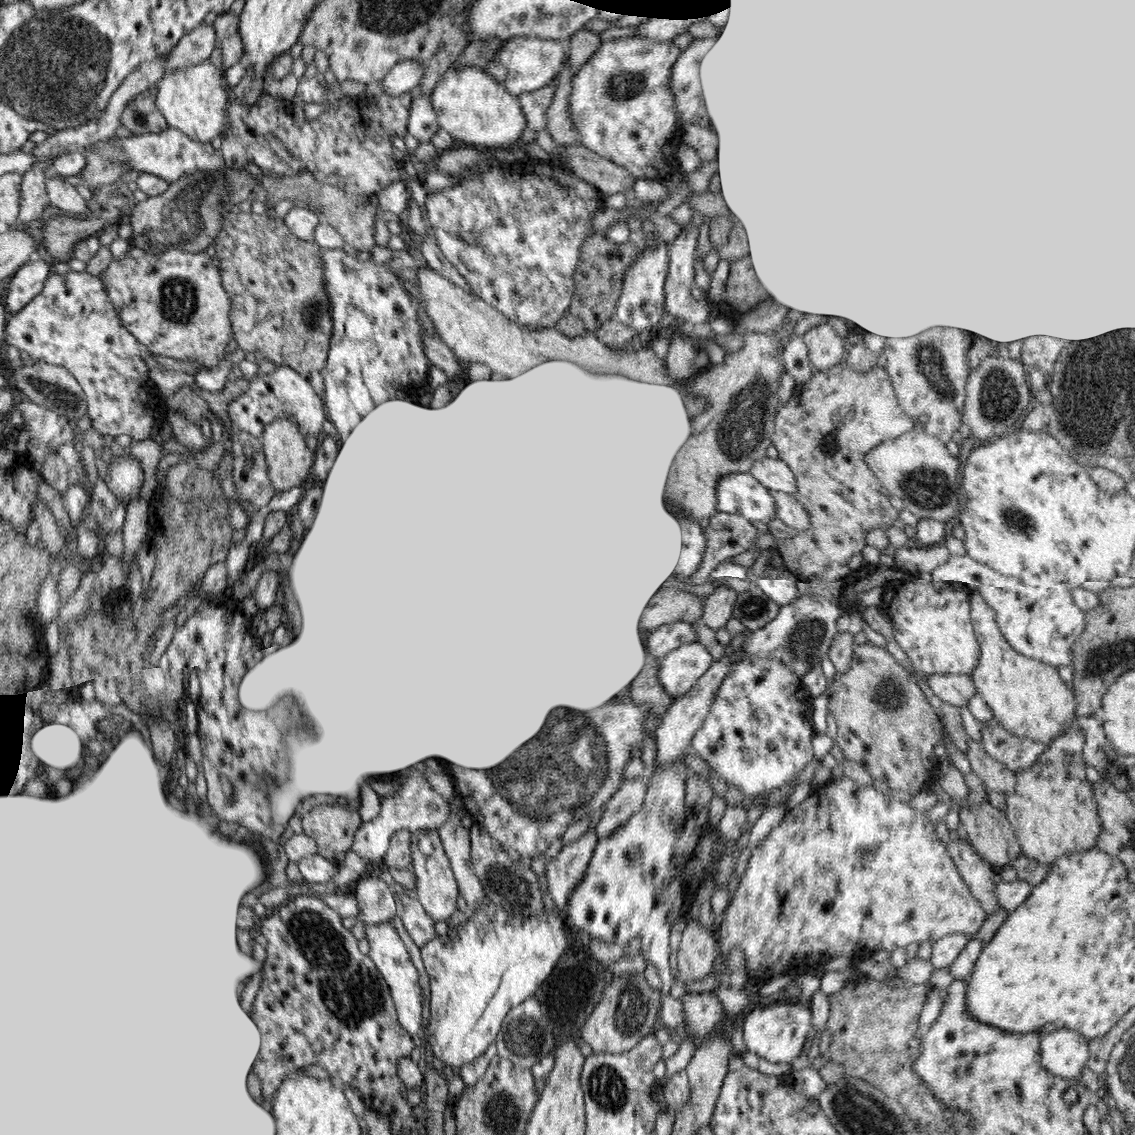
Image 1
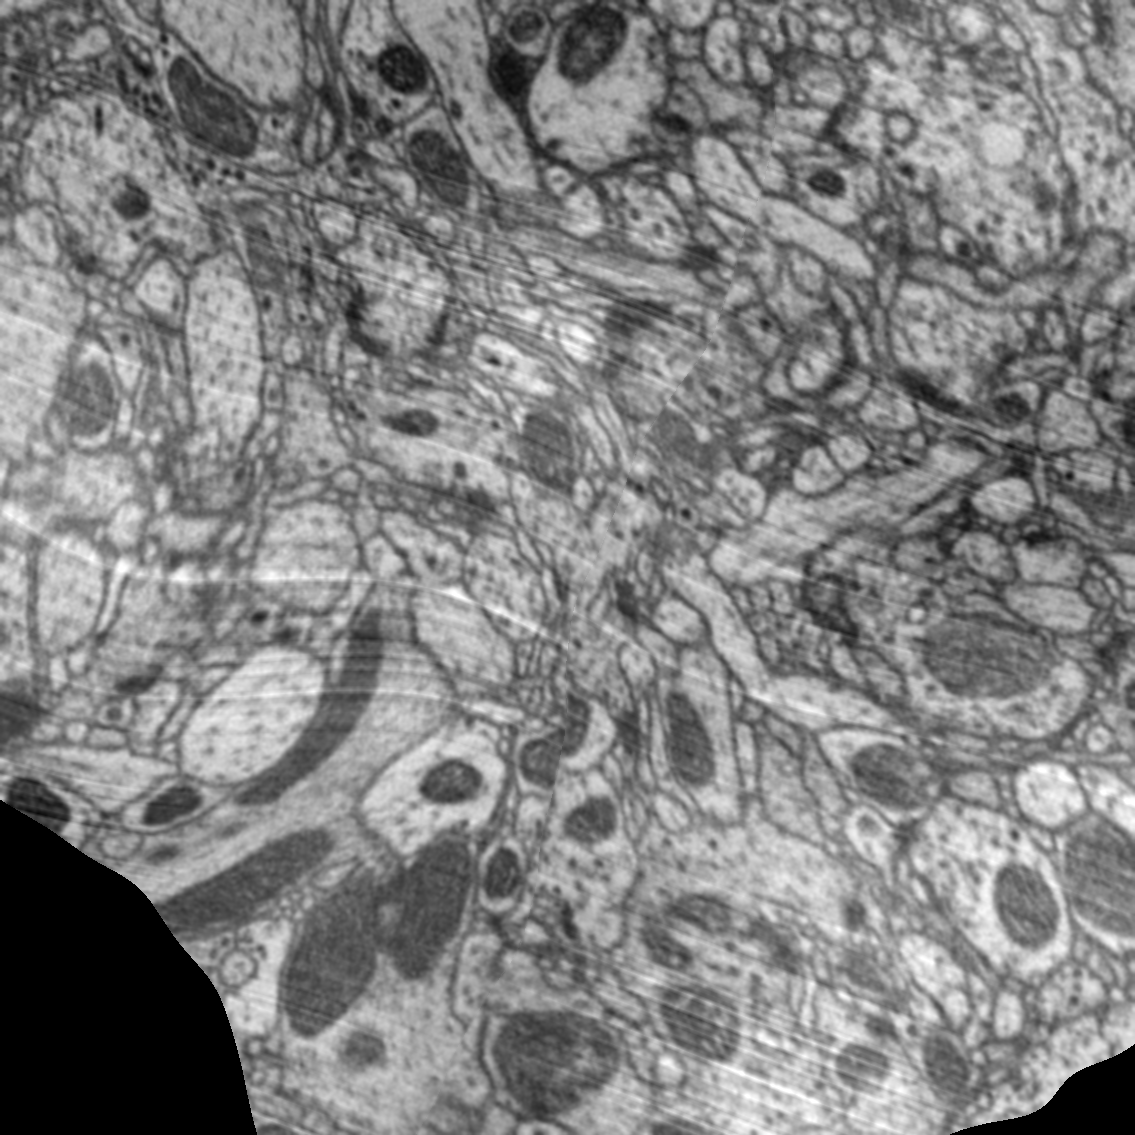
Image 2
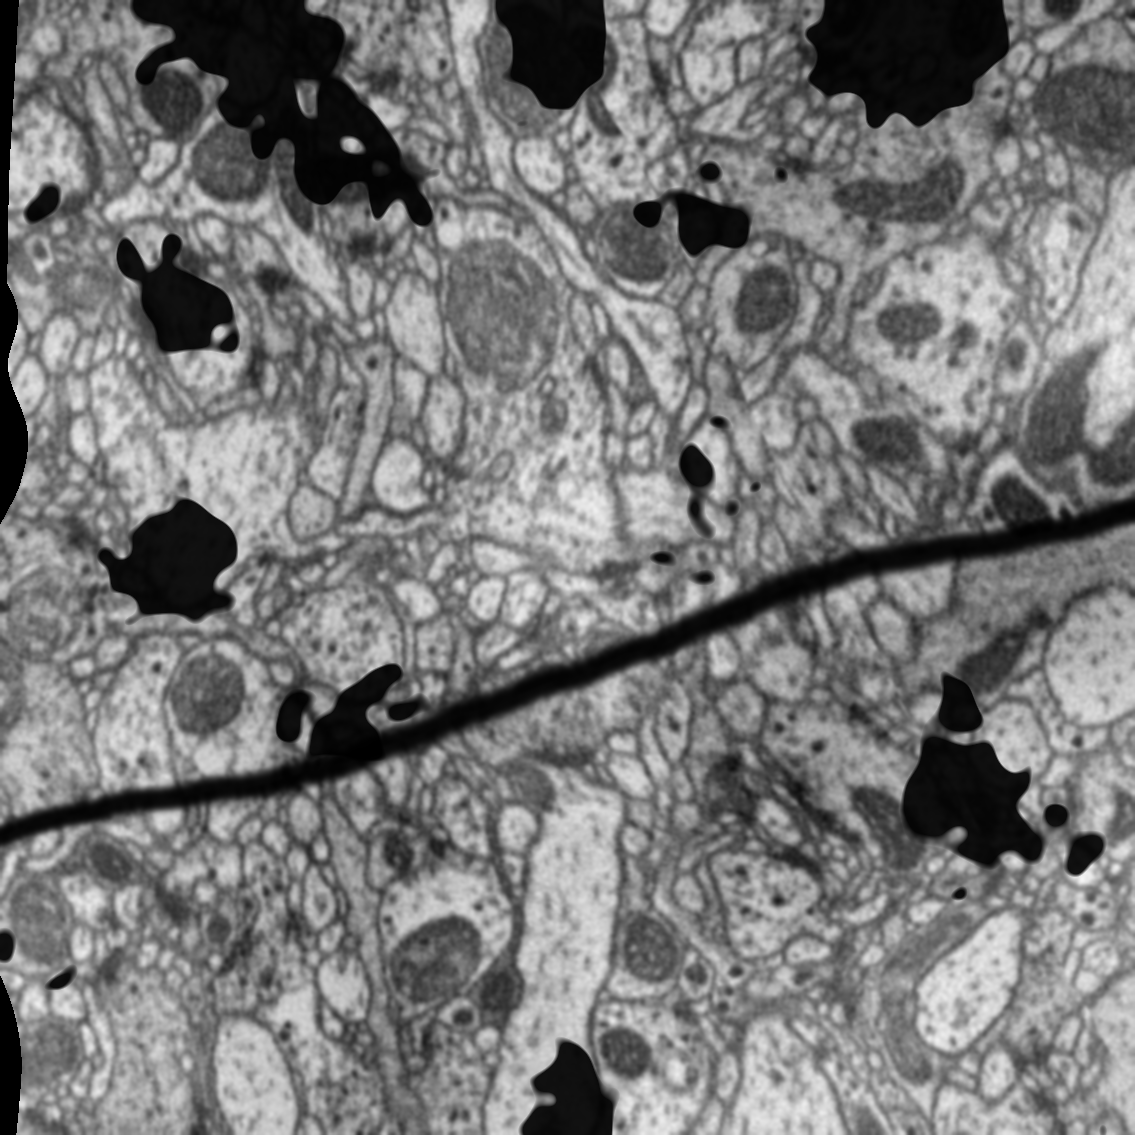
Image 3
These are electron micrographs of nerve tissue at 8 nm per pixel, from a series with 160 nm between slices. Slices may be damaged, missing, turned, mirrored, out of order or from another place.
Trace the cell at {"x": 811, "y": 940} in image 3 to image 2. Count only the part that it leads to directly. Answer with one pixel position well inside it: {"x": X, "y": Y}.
{"x": 334, "y": 222}

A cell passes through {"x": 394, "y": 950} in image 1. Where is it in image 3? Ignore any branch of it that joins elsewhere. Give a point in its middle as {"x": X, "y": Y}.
{"x": 343, "y": 982}

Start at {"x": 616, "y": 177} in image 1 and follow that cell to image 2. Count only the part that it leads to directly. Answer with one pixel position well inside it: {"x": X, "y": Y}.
{"x": 976, "y": 786}

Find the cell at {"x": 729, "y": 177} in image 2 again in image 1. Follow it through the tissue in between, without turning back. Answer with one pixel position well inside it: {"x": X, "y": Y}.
{"x": 437, "y": 883}

